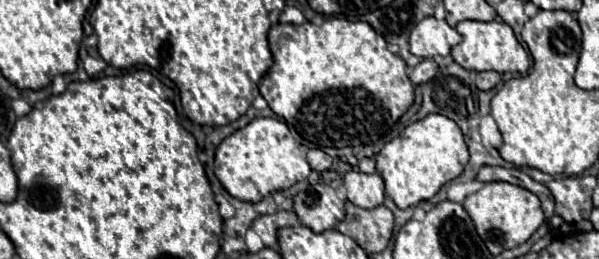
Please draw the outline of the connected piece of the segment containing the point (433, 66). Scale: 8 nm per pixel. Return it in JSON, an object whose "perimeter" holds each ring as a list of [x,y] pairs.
{"perimeter":[[[422,59],[412,71],[410,71],[410,81],[416,85],[422,85],[430,81],[438,73],[438,63],[434,59]]]}

